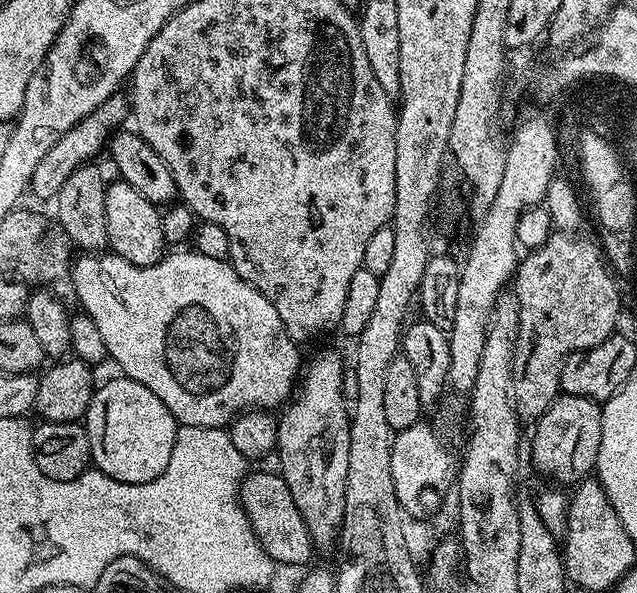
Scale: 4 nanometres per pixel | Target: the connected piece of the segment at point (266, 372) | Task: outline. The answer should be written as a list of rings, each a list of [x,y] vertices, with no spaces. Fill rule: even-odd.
[[[105,251],[100,255],[81,255],[81,258],[78,256],[72,262],[75,301],[81,304],[80,308],[87,316],[95,319],[95,327],[99,327],[99,335],[103,335],[103,343],[107,347],[111,361],[114,361],[121,368],[118,370],[124,376],[135,379],[139,383],[143,383],[143,387],[155,391],[155,395],[159,395],[159,399],[163,399],[167,411],[171,411],[173,418],[181,425],[220,429],[228,426],[237,414],[250,409],[273,411],[284,406],[295,392],[299,374],[303,369],[303,360],[301,361],[301,353],[297,350],[300,349],[298,342],[289,338],[283,319],[279,319],[279,311],[275,311],[275,307],[271,307],[271,303],[267,303],[267,299],[258,289],[251,287],[251,283],[243,280],[228,260],[211,259],[209,256],[196,251],[181,252],[185,251],[170,252],[153,265],[127,263],[127,259],[118,257],[112,251]]]

